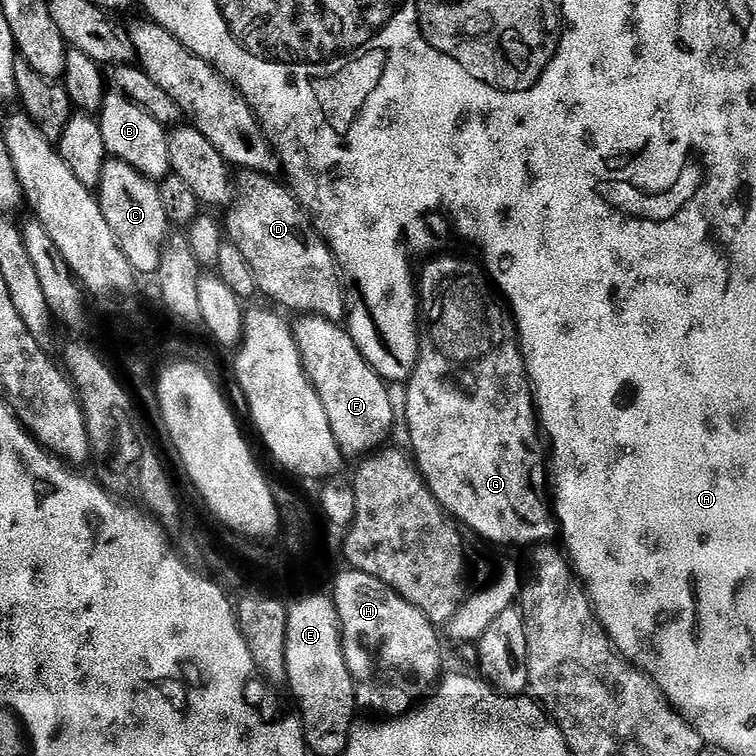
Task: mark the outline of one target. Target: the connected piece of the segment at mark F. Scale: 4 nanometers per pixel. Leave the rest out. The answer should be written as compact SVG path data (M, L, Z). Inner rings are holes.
M301 315L300 321L295 321L294 335L296 345L300 351L300 357L304 363L310 382L316 393L322 398L322 406L326 410L326 418L330 418L330 430L336 439L336 447L341 453L348 456L363 457L371 454L381 447L384 435L394 428L390 401L387 397L388 384L383 376L374 371L366 362L366 358L358 350L356 343L352 341L352 335L348 333L337 321L327 320L321 316Z

